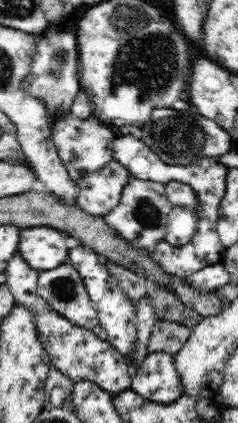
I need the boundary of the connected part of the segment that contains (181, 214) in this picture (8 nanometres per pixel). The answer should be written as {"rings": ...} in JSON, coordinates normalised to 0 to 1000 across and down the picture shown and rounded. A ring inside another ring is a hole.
{"rings":[[[782,485],[723,489],[706,515],[706,537],[689,570],[723,582],[790,577],[832,546],[832,504]]]}

